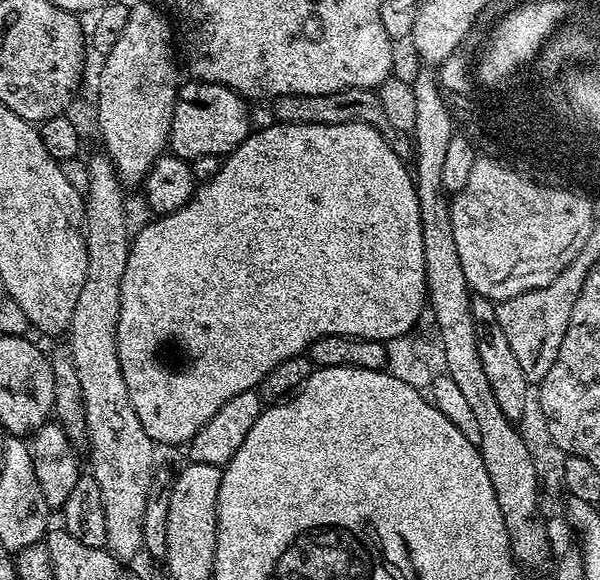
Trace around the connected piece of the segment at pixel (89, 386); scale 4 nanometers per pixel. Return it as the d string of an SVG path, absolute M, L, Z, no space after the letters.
M104 154L88 157L89 166L89 191L83 196L83 227L85 229L85 245L87 246L87 274L83 278L83 290L79 290L79 298L75 302L75 310L73 311L73 321L69 323L67 329L67 337L73 343L71 347L71 355L75 362L75 374L79 374L79 386L83 389L83 410L87 412L87 434L89 442L87 445L89 452L89 464L87 460L87 468L93 471L93 480L97 483L97 492L99 503L103 510L103 518L105 519L105 547L122 562L129 562L129 559L143 548L143 514L147 510L147 498L149 491L153 485L153 477L155 475L155 467L153 468L153 451L155 445L152 438L147 434L147 430L143 430L143 422L139 422L139 418L135 414L135 406L131 406L131 394L127 394L127 384L123 382L123 372L119 366L119 354L117 353L117 323L119 322L119 306L121 305L121 287L123 286L123 270L127 270L127 258L129 257L129 246L131 243L131 231L129 232L129 216L125 213L125 192L126 189L121 183L121 179L117 177L117 169L113 167L113 163L109 161L109 157Z

